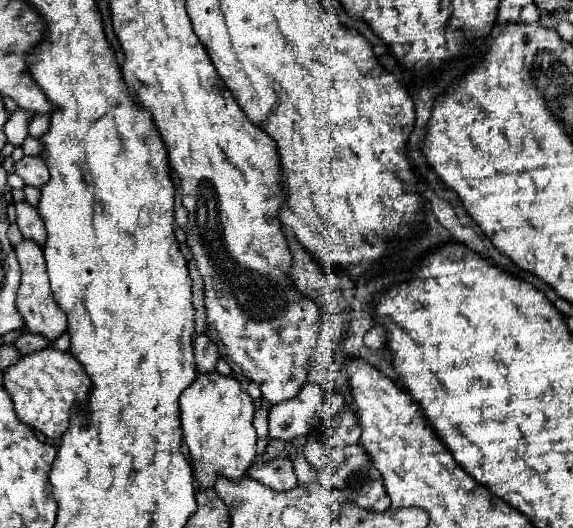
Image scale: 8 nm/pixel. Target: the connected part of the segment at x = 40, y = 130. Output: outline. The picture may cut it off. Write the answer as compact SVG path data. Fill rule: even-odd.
M35 114L33 120L29 122L29 136L41 138L49 130L49 122L47 120L51 122L51 116L47 118L47 114Z

